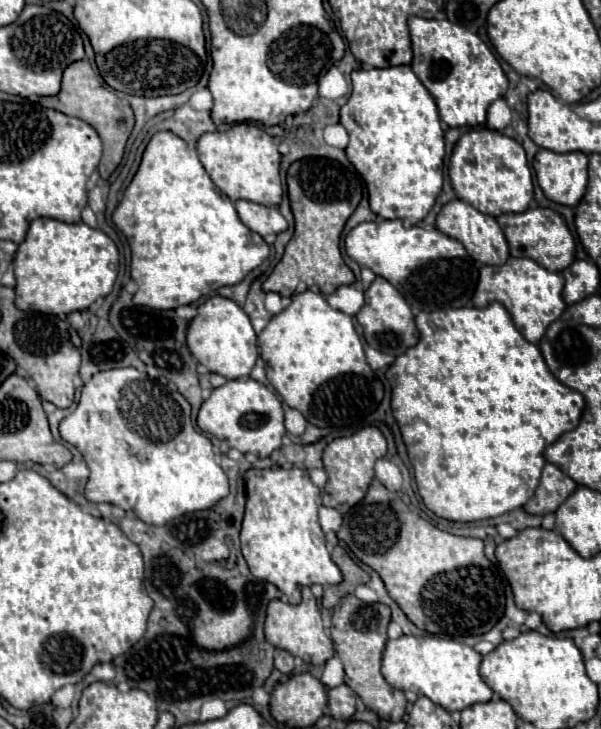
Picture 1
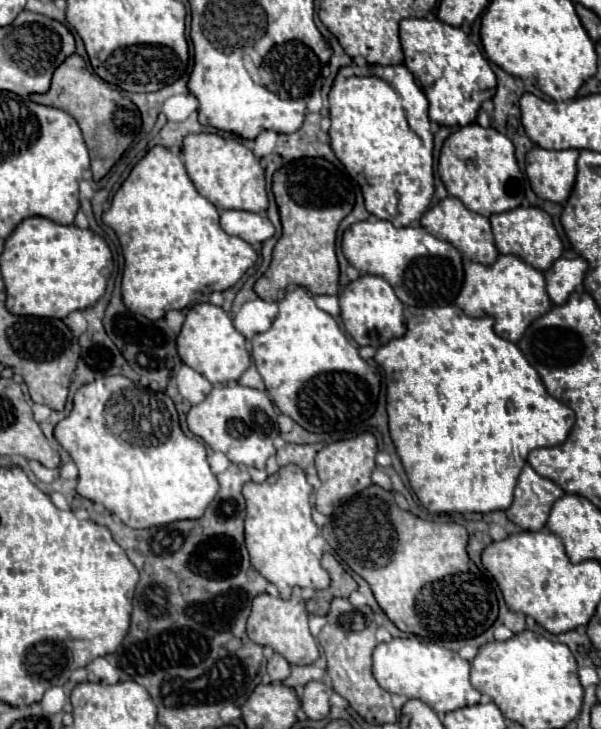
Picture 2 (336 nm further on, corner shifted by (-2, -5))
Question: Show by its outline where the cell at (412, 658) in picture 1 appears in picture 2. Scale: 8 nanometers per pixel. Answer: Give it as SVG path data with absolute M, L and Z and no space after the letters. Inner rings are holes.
M404 637L380 643L374 649L372 661L374 677L382 689L408 699L420 699L436 713L448 713L480 703L480 691L470 683L470 661L462 659L456 651L440 647L428 639Z

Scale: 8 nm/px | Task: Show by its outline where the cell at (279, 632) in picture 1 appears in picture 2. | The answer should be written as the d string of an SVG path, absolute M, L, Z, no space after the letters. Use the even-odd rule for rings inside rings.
M294 587L294 593L288 601L268 593L258 595L252 601L252 613L248 617L248 637L258 645L272 647L276 653L286 657L290 665L312 665L320 655L318 643L308 629L308 611L300 587Z

